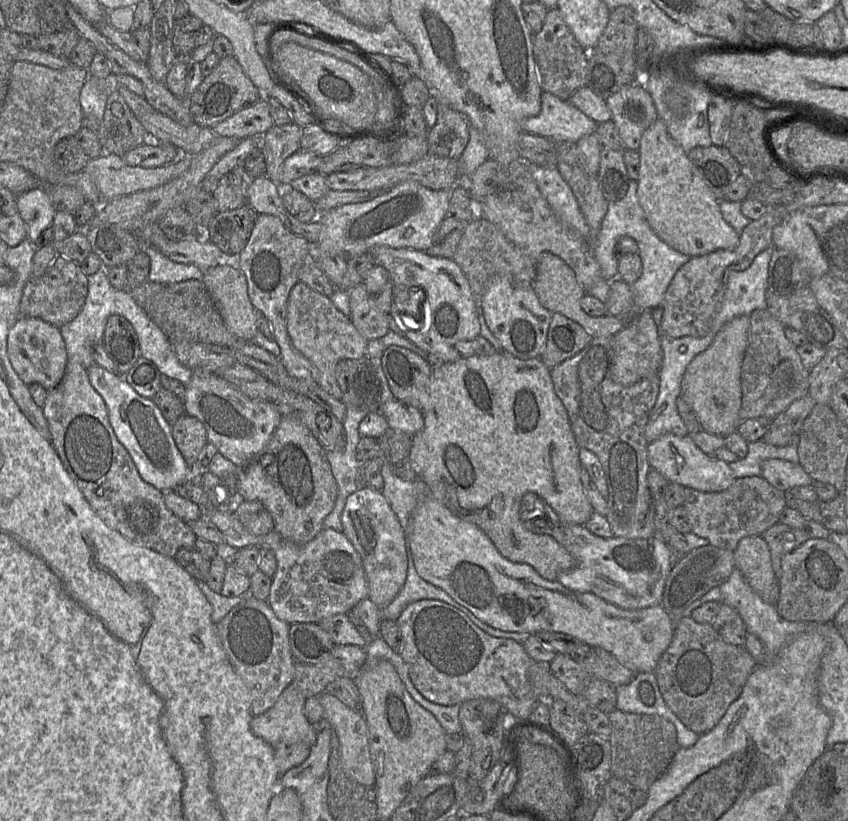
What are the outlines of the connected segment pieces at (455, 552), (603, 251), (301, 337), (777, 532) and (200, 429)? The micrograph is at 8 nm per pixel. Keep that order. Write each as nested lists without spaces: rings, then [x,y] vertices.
[[[408,463],[396,467],[398,477],[416,484],[419,503],[405,529],[405,536],[415,569],[423,580],[445,591],[478,619],[493,628],[505,632],[529,634],[543,631],[563,633],[590,647],[607,651],[635,674],[655,672],[662,654],[672,641],[675,630],[673,620],[661,605],[639,610],[622,609],[592,593],[572,591],[557,580],[549,581],[530,565],[508,560],[480,528],[459,518],[440,503]]]
[[[630,179],[626,195],[620,200],[608,204],[600,230],[592,240],[592,247],[604,279],[612,282],[618,278],[618,259],[614,253],[618,240],[622,236],[630,236],[637,242],[642,273],[630,287],[634,294],[634,306],[651,310],[662,306],[665,293],[673,277],[691,257],[673,249],[655,234],[638,201],[637,190],[638,182]]]
[[[302,282],[293,287],[287,301],[287,331],[295,348],[316,367],[320,387],[341,400],[342,391],[336,380],[335,367],[341,360],[368,357],[368,340],[356,329],[350,317],[336,308],[329,297]]]
[[[779,522],[764,531],[761,536],[769,547],[772,569],[779,582],[782,557],[799,547],[810,537],[803,529],[792,528]]]
[[[184,414],[171,425],[171,430],[176,446],[186,463],[191,467],[199,467],[199,455],[208,443],[203,424],[198,419]]]

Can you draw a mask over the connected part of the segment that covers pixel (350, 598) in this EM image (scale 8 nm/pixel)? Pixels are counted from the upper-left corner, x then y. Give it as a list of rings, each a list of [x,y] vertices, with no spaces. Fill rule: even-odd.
[[[213,507],[202,511],[202,518],[213,523],[223,537],[223,551],[237,551],[247,547],[270,549],[277,562],[277,570],[272,578],[270,594],[267,603],[280,620],[293,623],[319,623],[323,619],[337,615],[348,614],[361,600],[368,598],[368,583],[360,555],[343,532],[323,529],[314,539],[305,544],[295,544],[287,541],[276,531],[265,535],[250,533],[233,513],[222,508]]]

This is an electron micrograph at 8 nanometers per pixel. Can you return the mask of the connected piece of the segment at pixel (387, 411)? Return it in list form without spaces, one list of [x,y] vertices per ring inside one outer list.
[[[395,398],[385,402],[380,413],[386,418],[391,429],[402,431],[412,437],[424,428],[422,412]]]

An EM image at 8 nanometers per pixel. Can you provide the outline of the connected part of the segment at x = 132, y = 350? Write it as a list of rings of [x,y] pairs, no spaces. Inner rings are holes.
[[[120,315],[108,317],[102,344],[113,361],[117,374],[121,376],[125,376],[142,357],[138,336],[133,326]]]

